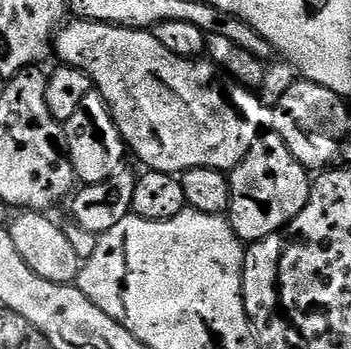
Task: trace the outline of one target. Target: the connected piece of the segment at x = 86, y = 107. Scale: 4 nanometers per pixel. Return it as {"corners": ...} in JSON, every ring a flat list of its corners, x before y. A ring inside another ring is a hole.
{"corners":[[94,91,86,95,86,99,82,99,78,106,78,111,74,111,74,116,69,121,63,122,62,128,68,161,72,164,76,180,81,186,102,183,121,172,123,165,120,164,124,161,124,153,126,157,126,146,110,115,108,105,99,93]]}

